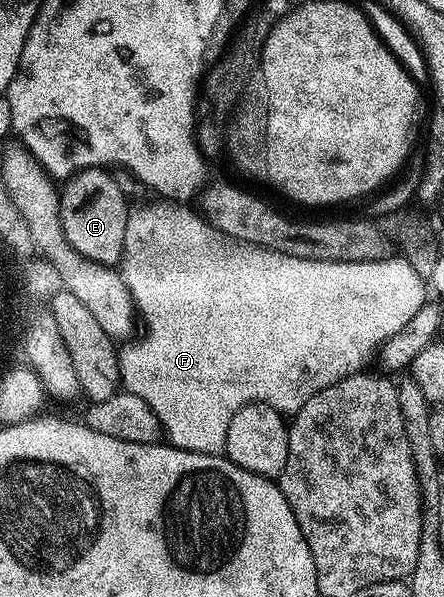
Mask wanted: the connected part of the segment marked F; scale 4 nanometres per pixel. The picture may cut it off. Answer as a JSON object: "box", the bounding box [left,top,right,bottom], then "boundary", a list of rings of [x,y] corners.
{"box":[118,202,428,456],"boundary":[[[158,202],[158,203],[162,203],[162,204],[146,204],[146,205],[144,205],[144,206],[143,206],[143,208],[136,208],[136,206],[134,206],[134,207],[131,207],[131,208],[130,208],[130,217],[129,217],[129,218],[128,218],[128,226],[124,226],[124,250],[123,250],[123,251],[122,251],[122,259],[121,259],[121,261],[120,261],[120,271],[121,271],[121,274],[122,274],[122,280],[123,280],[123,282],[125,282],[125,283],[126,283],[126,285],[127,285],[127,286],[128,286],[128,290],[129,290],[129,291],[130,291],[130,293],[131,293],[131,294],[132,294],[132,298],[133,298],[133,299],[134,299],[134,306],[135,306],[135,309],[137,309],[137,311],[138,311],[138,312],[139,312],[139,313],[140,313],[140,320],[141,320],[141,323],[142,323],[142,320],[143,320],[143,322],[144,322],[144,323],[146,323],[146,342],[145,342],[145,343],[144,343],[144,344],[142,344],[142,345],[138,345],[138,344],[134,344],[134,343],[131,343],[131,344],[130,344],[130,345],[127,345],[127,346],[126,346],[126,347],[128,347],[128,348],[126,348],[126,347],[123,347],[123,348],[122,348],[122,349],[121,349],[121,351],[119,351],[119,354],[118,354],[118,365],[119,365],[119,366],[120,366],[120,378],[121,378],[121,379],[122,379],[122,388],[123,388],[123,389],[125,389],[125,391],[128,391],[128,392],[131,392],[131,393],[132,393],[132,394],[136,394],[136,398],[144,398],[144,402],[148,402],[148,406],[152,406],[152,410],[153,410],[153,411],[154,411],[154,413],[155,413],[155,414],[156,414],[156,418],[157,418],[157,419],[158,419],[158,422],[159,422],[159,425],[160,425],[160,428],[161,428],[161,431],[162,431],[162,432],[163,432],[163,433],[164,433],[164,436],[165,436],[165,439],[166,439],[166,440],[167,440],[167,441],[169,441],[169,443],[170,443],[170,444],[171,444],[171,445],[173,445],[173,447],[176,447],[176,448],[183,448],[183,449],[184,449],[184,450],[188,450],[188,451],[189,451],[189,452],[199,452],[199,453],[200,453],[200,454],[208,454],[208,455],[209,455],[209,456],[216,456],[216,455],[219,455],[219,454],[222,454],[222,453],[225,453],[225,450],[226,450],[226,444],[225,444],[225,438],[226,438],[226,437],[227,437],[227,435],[228,435],[228,426],[230,426],[230,425],[231,425],[231,421],[232,421],[232,416],[233,416],[233,415],[234,415],[234,414],[236,414],[236,412],[237,412],[237,411],[238,411],[238,410],[240,410],[240,408],[241,408],[241,407],[244,407],[244,405],[246,405],[246,404],[250,404],[250,403],[266,403],[266,404],[267,404],[267,405],[268,405],[268,406],[272,406],[272,407],[274,407],[274,408],[275,408],[275,409],[276,409],[276,410],[277,410],[277,411],[278,411],[278,412],[280,412],[280,413],[283,413],[283,414],[293,414],[293,413],[295,413],[295,412],[299,412],[299,411],[300,411],[300,410],[301,410],[301,409],[302,409],[302,407],[303,407],[303,406],[304,406],[304,402],[308,402],[308,398],[312,398],[312,397],[313,397],[313,396],[315,396],[315,394],[317,394],[317,392],[319,392],[319,391],[320,391],[320,390],[324,390],[324,389],[325,389],[325,388],[327,388],[327,387],[328,387],[328,386],[332,386],[332,385],[333,385],[333,384],[335,384],[335,383],[336,383],[336,382],[340,382],[340,381],[341,381],[341,380],[342,380],[342,379],[344,379],[344,378],[345,378],[345,377],[346,377],[346,376],[348,376],[348,375],[351,375],[351,374],[353,374],[353,373],[355,373],[355,372],[357,372],[357,371],[359,371],[359,369],[361,369],[361,368],[362,368],[362,367],[363,367],[363,365],[362,365],[362,363],[364,363],[364,362],[365,362],[365,360],[366,360],[366,359],[368,359],[368,358],[369,358],[369,356],[370,356],[370,355],[372,355],[372,354],[373,354],[373,352],[374,352],[374,355],[375,355],[375,352],[376,352],[376,350],[378,350],[378,349],[381,349],[381,347],[382,347],[382,344],[383,344],[383,342],[384,342],[384,341],[386,341],[386,340],[387,340],[387,339],[388,339],[388,338],[392,338],[392,334],[396,334],[396,333],[397,333],[397,332],[399,332],[399,331],[400,331],[400,330],[404,330],[404,326],[408,326],[408,322],[412,322],[412,318],[413,318],[413,317],[414,317],[414,315],[415,315],[415,314],[416,314],[416,310],[420,310],[420,309],[421,309],[421,308],[422,308],[422,305],[423,305],[423,304],[425,304],[425,303],[427,303],[427,300],[428,300],[428,296],[426,296],[426,294],[427,294],[427,295],[428,295],[428,284],[427,284],[427,281],[426,281],[426,280],[425,280],[425,279],[422,279],[422,277],[421,277],[421,276],[420,276],[420,274],[416,274],[416,271],[414,271],[414,270],[413,270],[413,268],[412,268],[412,266],[411,266],[411,265],[410,265],[410,264],[409,264],[409,262],[407,262],[407,261],[406,261],[406,260],[405,260],[405,259],[403,259],[403,258],[397,258],[397,260],[393,260],[393,258],[387,258],[387,259],[385,259],[385,260],[373,260],[373,261],[372,261],[372,262],[320,262],[320,261],[319,261],[319,260],[305,260],[305,259],[304,259],[304,258],[296,258],[296,257],[295,257],[295,256],[290,256],[290,255],[288,255],[288,254],[280,254],[280,253],[279,253],[279,252],[277,252],[277,251],[276,251],[276,250],[272,250],[272,249],[271,249],[271,248],[261,248],[261,247],[260,247],[260,246],[256,246],[256,245],[255,245],[255,244],[246,244],[246,243],[245,243],[245,242],[244,242],[244,241],[242,241],[242,240],[233,240],[233,239],[232,239],[232,238],[231,238],[231,236],[226,236],[226,235],[224,235],[224,233],[222,233],[222,232],[221,232],[221,231],[220,231],[220,230],[216,230],[216,229],[215,229],[215,228],[213,228],[213,226],[212,226],[212,225],[210,225],[210,224],[209,224],[209,223],[208,223],[208,222],[207,222],[207,221],[206,221],[206,220],[205,220],[205,219],[204,219],[204,218],[203,218],[203,217],[202,217],[202,216],[201,216],[201,215],[199,215],[199,213],[198,213],[198,212],[197,212],[197,211],[195,211],[195,209],[194,209],[194,212],[195,212],[195,213],[194,213],[194,212],[193,212],[193,210],[192,210],[192,209],[190,209],[190,208],[186,208],[186,207],[190,207],[190,206],[183,206],[183,205],[182,205],[182,204],[181,204],[181,203],[178,203],[178,202]]]}

